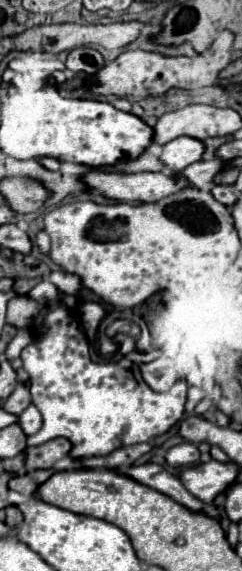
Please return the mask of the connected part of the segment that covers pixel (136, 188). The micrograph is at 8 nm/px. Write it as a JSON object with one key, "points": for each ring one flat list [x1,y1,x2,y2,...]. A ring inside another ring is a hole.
{"points":[[98,169,86,173,82,177,82,183,88,189,100,191,108,199,142,203,154,203,188,185,184,179,172,179,164,173,108,173]]}

